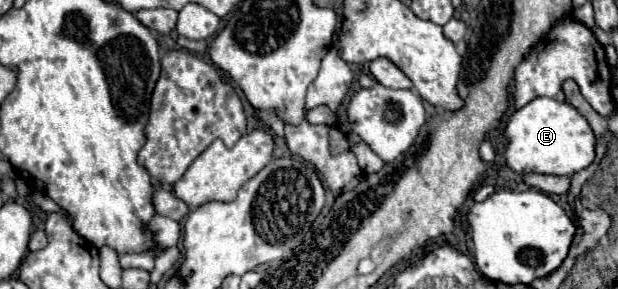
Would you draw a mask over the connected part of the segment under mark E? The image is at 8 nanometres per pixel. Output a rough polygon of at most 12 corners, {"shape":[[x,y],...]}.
{"shape":[[535,98],[509,114],[515,174],[573,176],[595,136],[569,104]]}

